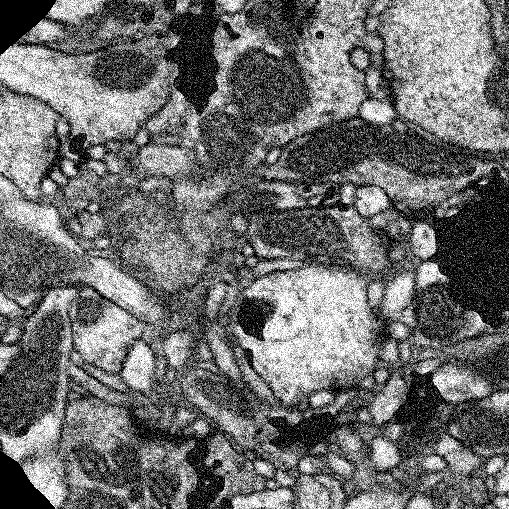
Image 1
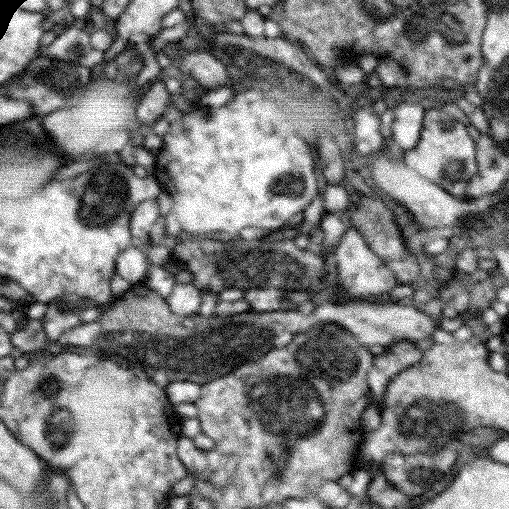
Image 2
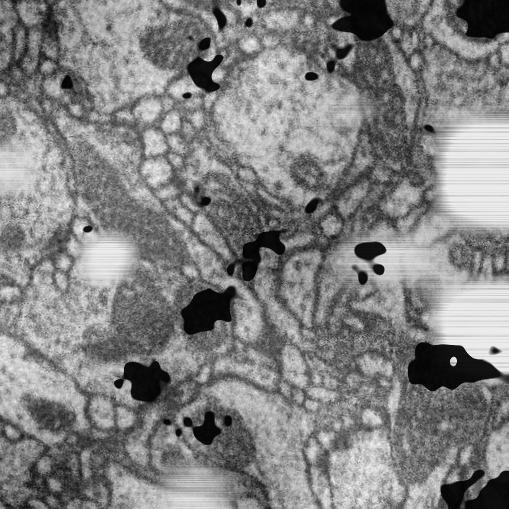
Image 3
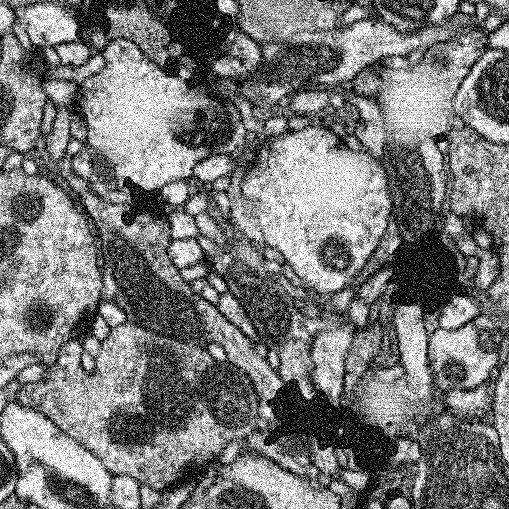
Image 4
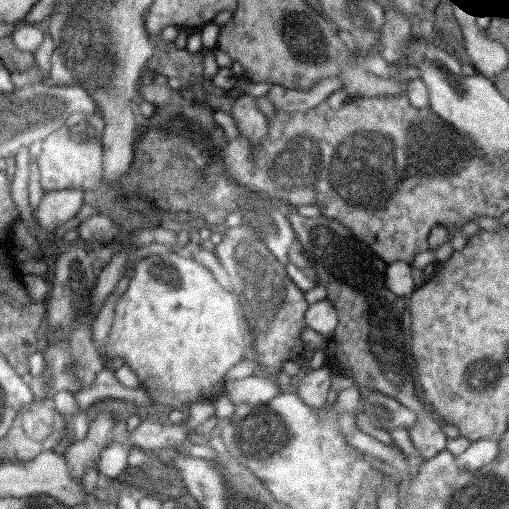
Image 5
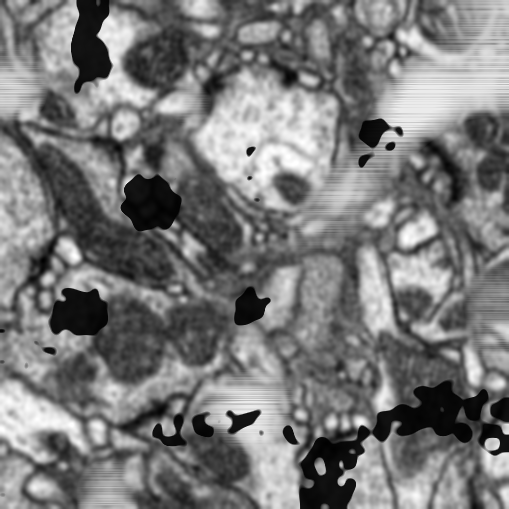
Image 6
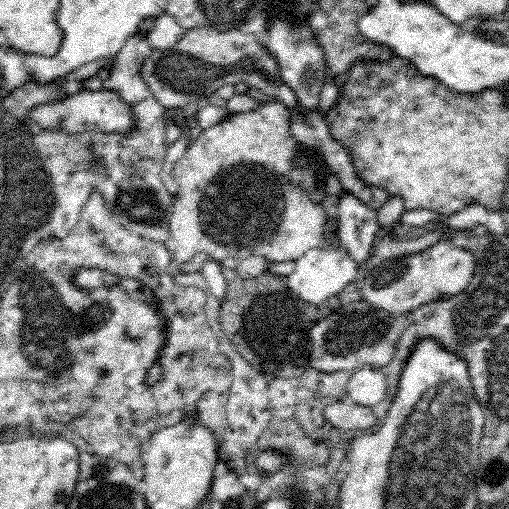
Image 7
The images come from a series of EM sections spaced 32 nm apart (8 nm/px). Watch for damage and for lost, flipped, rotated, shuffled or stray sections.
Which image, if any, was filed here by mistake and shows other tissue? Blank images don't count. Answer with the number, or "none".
7

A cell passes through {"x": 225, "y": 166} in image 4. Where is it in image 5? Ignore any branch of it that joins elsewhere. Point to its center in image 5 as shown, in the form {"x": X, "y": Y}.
{"x": 250, "y": 390}

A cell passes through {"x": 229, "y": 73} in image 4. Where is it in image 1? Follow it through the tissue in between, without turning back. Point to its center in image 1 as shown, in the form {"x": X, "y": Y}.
{"x": 449, "y": 384}

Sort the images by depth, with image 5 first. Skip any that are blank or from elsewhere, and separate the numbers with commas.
5, 1, 6, 2, 3, 4

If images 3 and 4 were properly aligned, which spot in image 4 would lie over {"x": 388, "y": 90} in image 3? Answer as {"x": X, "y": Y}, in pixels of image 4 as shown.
{"x": 416, "y": 173}

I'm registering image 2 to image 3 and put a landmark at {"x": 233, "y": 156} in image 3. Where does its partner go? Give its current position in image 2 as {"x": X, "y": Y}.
{"x": 223, "y": 231}

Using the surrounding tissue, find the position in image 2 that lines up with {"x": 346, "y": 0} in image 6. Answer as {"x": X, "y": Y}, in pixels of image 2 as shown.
{"x": 189, "y": 17}

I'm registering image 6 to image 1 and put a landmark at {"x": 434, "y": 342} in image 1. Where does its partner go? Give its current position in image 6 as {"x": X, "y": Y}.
{"x": 187, "y": 43}

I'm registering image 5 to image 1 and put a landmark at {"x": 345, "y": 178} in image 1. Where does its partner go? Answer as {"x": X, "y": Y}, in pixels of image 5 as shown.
{"x": 327, "y": 284}

